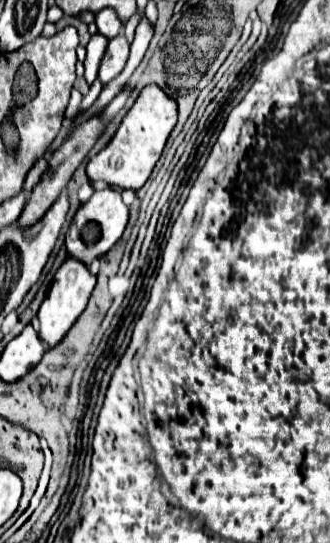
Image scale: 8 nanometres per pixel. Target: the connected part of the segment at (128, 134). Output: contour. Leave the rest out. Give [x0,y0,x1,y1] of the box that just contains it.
[87,87,177,189]

